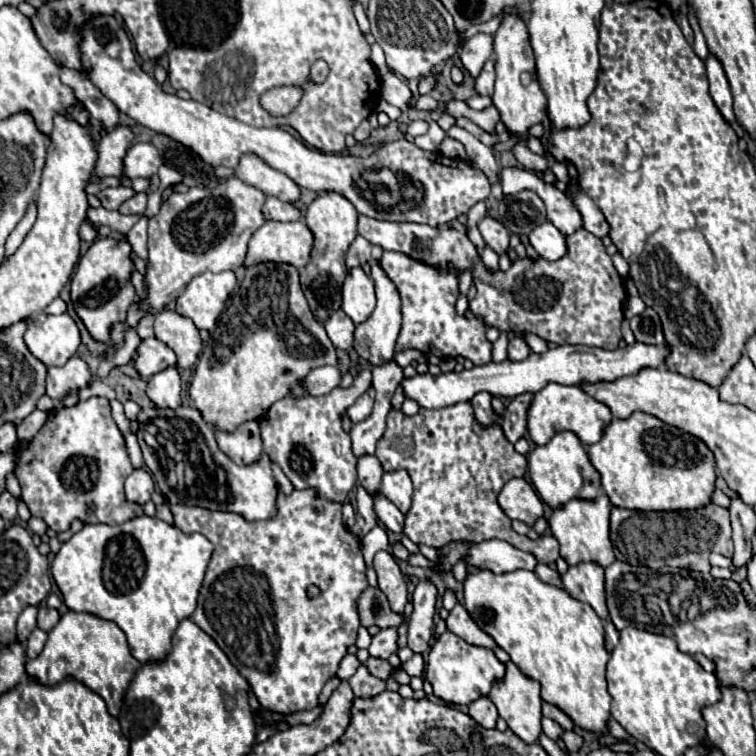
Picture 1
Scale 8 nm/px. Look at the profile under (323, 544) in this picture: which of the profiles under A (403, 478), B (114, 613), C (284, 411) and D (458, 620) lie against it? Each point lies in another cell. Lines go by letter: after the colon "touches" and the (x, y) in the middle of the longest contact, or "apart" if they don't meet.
A: apart
B: touches (208, 562)
C: touches (319, 496)
D: apart

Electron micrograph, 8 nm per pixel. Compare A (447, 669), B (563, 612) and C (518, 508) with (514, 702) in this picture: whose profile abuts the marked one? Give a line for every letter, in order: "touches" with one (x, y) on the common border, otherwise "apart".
A: touches (495, 679)
B: touches (529, 676)
C: apart

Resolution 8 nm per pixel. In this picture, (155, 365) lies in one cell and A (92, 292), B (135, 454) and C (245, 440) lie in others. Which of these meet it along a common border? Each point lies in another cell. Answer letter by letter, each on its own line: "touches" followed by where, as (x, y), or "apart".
A: apart
B: apart
C: apart

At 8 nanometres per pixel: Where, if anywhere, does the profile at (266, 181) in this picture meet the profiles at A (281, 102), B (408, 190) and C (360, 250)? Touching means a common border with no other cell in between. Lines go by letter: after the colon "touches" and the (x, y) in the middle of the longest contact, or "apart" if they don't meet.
A: apart
B: touches (270, 166)
C: apart

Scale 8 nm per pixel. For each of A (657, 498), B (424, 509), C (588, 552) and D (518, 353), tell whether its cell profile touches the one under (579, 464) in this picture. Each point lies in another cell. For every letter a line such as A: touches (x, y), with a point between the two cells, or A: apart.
A: touches (594, 467)
B: touches (527, 465)
C: touches (577, 498)
D: apart

